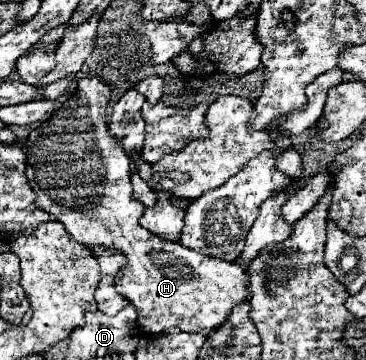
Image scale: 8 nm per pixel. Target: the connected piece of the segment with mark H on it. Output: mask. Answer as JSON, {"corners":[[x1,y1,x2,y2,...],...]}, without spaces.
{"corners":[[81,77,77,81,77,89,79,91,75,91,69,101,63,103,67,105,63,107,67,111,57,111,51,119,33,129,25,141,25,175,31,183,33,193,37,195,37,205,49,215,53,215,57,221,61,221,73,241,89,249,115,249,125,257,127,267,121,275,117,275,115,289,123,297,127,297,129,303,137,309,137,325,143,331,165,331,171,327,179,327,183,331,197,331,209,335,227,319,227,313,235,307,235,303,249,299,249,277,245,269,241,269,237,263,211,259,199,249,189,249,179,241,169,241,139,225,145,207,137,199,133,199,131,163,119,139,109,133,107,125,107,103,111,97,111,89,97,77]]}

